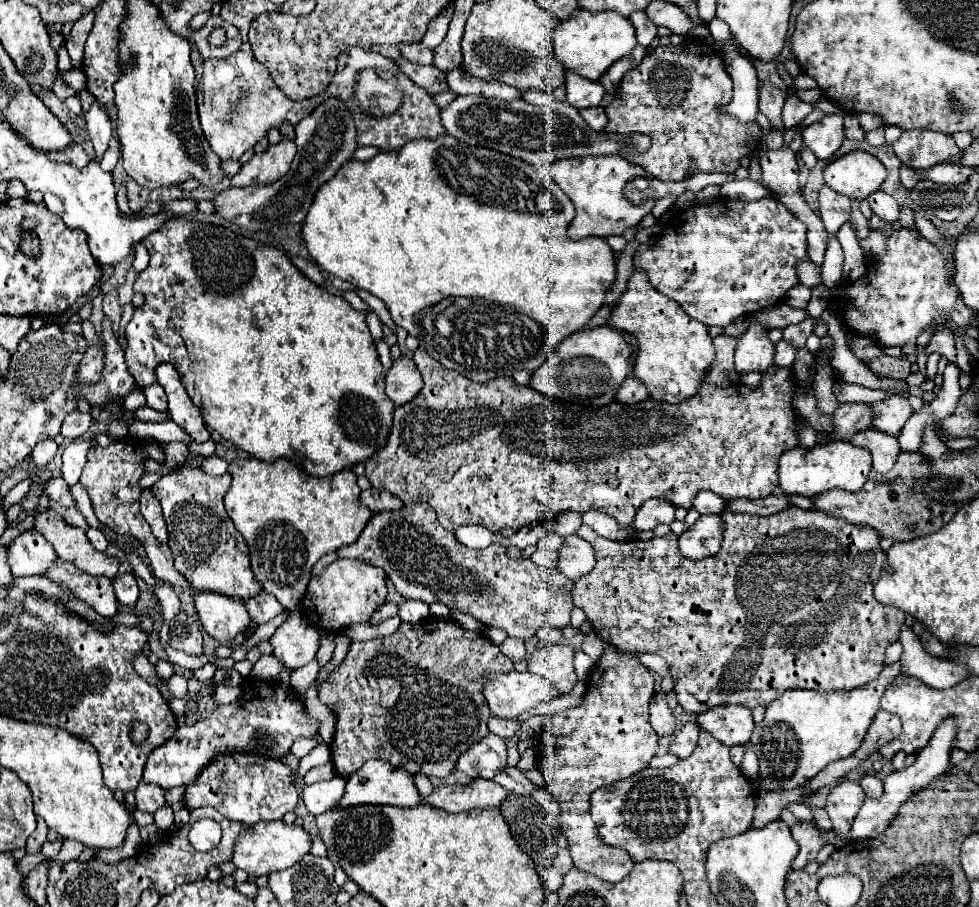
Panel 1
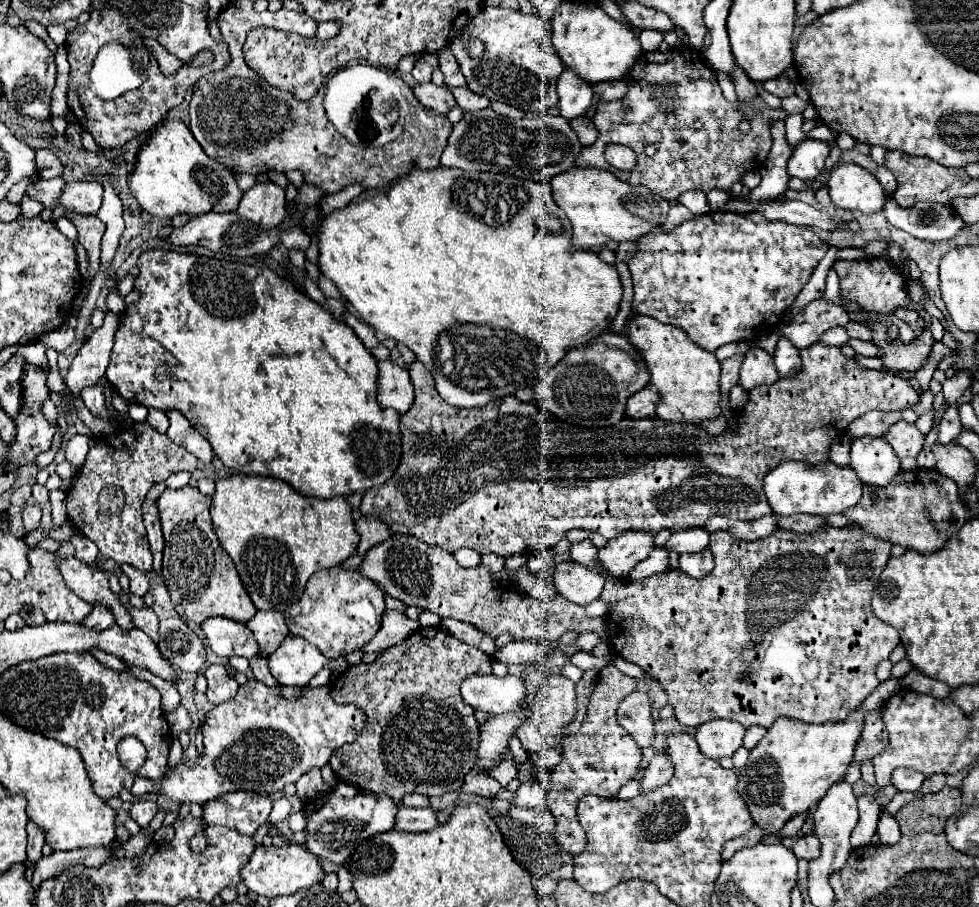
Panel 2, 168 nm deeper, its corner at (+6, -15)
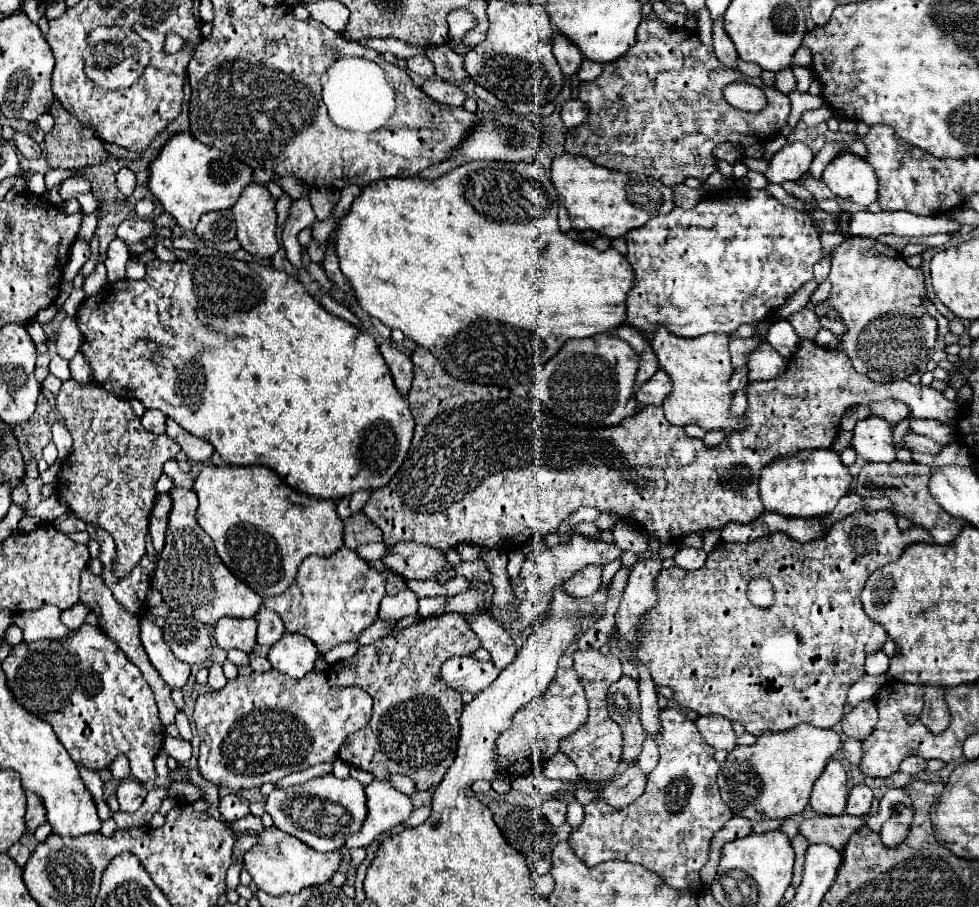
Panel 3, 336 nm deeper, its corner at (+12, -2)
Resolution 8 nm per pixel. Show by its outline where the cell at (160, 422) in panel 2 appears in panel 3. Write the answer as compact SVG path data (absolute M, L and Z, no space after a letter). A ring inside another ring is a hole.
M150 409L144 413L142 417L142 425L154 433L154 435L162 435L166 431L166 415L162 411L156 411L156 409Z

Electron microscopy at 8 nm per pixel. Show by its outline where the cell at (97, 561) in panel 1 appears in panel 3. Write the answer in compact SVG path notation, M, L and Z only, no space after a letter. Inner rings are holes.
M88 569L82 571L80 601L86 603L86 607L88 607L92 613L96 613L100 629L102 629L102 631L120 647L120 651L124 651L124 655L128 657L128 661L134 663L134 665L142 671L142 677L146 679L146 683L148 683L148 685L152 687L152 691L154 691L154 697L156 697L156 703L158 703L158 711L160 711L160 721L162 721L162 725L166 727L166 725L174 723L174 721L176 721L176 711L178 711L178 707L174 705L174 701L172 701L172 697L170 697L170 689L168 689L168 687L164 685L164 681L160 679L158 671L150 665L148 655L144 655L144 647L142 647L142 643L140 643L140 619L136 619L136 615L130 615L130 613L114 599L112 591L104 585L102 577L90 573Z

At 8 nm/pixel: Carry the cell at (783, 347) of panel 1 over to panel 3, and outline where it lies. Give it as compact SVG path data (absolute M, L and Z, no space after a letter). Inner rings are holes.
M778 319L770 325L766 333L766 341L786 359L790 359L796 353L796 347L800 345L798 335L794 333L792 325L786 319Z

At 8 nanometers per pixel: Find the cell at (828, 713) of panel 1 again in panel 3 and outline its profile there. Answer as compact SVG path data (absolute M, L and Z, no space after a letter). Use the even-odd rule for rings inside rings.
M808 723L780 733L764 733L758 737L756 745L742 745L728 753L718 775L722 799L734 815L742 815L752 821L788 819L798 815L808 805L814 781L840 745L842 741L838 733L812 727Z

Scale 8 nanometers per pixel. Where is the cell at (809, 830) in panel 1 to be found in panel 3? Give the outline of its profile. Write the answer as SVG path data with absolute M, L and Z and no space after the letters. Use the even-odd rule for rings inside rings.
M874 798L873 804L868 815L864 817L852 817L852 815L834 815L834 817L822 817L822 815L816 815L816 817L810 817L810 819L804 819L802 825L800 825L800 833L810 841L810 843L826 843L830 847L836 847L836 849L844 849L844 845L848 843L850 835L860 829L868 817L876 815L876 811L879 809L879 800Z

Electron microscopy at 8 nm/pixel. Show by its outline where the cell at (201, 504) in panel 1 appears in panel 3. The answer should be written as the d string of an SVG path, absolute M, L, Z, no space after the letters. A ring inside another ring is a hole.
M174 487L170 491L174 501L166 545L158 557L152 585L162 593L164 601L174 611L184 611L206 625L216 625L222 617L254 617L262 607L262 597L256 595L246 583L238 581L214 551L212 539L196 523L198 499L192 489Z

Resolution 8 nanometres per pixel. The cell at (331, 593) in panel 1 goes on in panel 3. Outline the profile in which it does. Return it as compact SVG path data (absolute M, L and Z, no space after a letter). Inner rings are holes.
M340 547L330 557L306 557L288 591L264 599L264 607L282 617L288 633L308 637L318 647L318 653L324 655L340 643L356 641L358 635L378 617L378 607L384 595L386 577L356 551Z

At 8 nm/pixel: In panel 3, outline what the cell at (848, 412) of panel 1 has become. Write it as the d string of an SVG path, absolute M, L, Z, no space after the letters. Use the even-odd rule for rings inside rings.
M886 399L886 401L878 401L870 405L872 415L876 417L884 417L890 425L900 423L902 419L906 419L910 415L910 409L906 403L898 401L898 399Z

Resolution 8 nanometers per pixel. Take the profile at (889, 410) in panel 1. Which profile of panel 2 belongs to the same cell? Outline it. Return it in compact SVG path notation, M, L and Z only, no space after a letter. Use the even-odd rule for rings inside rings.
M898 420L888 428L884 440L894 448L894 452L900 458L906 458L906 456L916 458L924 444L924 434L914 424Z

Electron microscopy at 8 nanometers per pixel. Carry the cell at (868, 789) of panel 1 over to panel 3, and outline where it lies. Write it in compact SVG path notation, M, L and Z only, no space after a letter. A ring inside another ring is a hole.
M856 785L856 787L850 791L850 795L848 795L846 813L848 813L848 815L856 815L856 817L866 815L866 813L870 811L872 799L874 799L874 795L872 795L870 787L866 787L866 785Z

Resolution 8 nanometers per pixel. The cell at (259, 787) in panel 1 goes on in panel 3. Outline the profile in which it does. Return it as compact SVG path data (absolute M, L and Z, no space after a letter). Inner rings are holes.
M226 795L220 799L220 813L226 821L236 821L236 819L242 819L246 815L250 815L250 803L238 795Z

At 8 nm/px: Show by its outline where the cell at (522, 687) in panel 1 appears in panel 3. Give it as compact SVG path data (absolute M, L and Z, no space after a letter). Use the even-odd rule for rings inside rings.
M452 657L440 667L440 679L458 693L480 693L498 675L500 669L490 661L478 661L474 657Z

